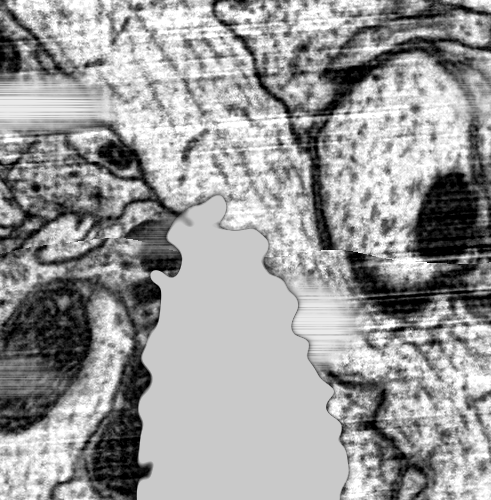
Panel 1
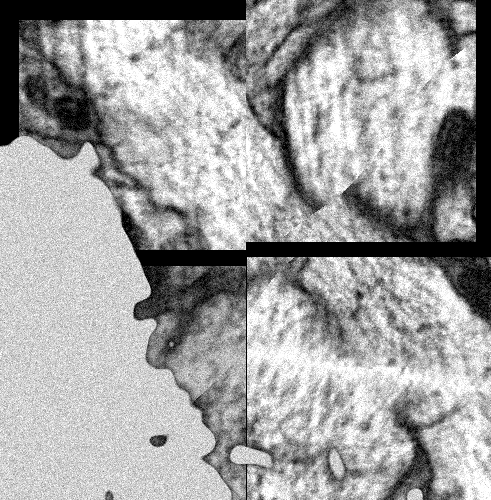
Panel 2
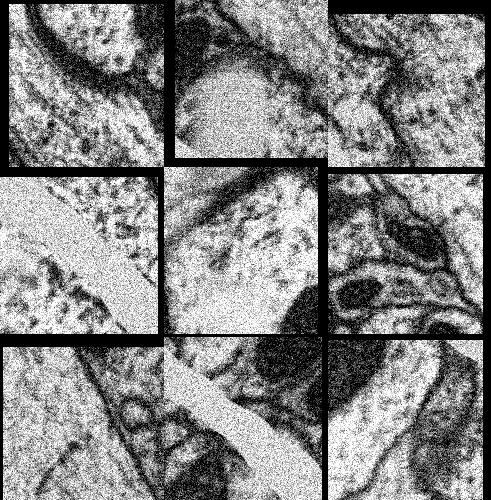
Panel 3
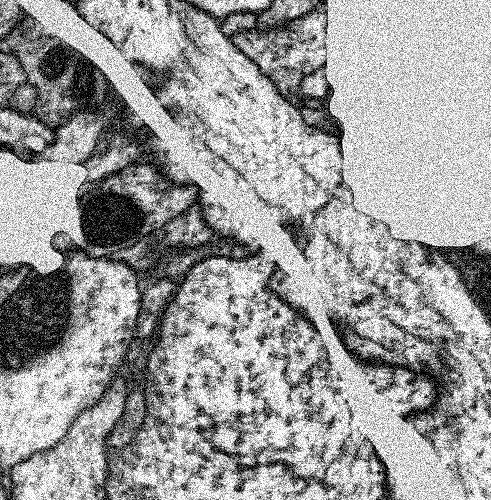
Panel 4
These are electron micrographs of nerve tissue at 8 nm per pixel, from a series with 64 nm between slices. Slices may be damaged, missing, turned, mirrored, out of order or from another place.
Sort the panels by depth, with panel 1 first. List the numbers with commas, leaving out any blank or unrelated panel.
1, 3, 2, 4

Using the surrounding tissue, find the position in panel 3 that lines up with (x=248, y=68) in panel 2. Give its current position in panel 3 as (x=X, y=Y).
(x=134, y=424)

